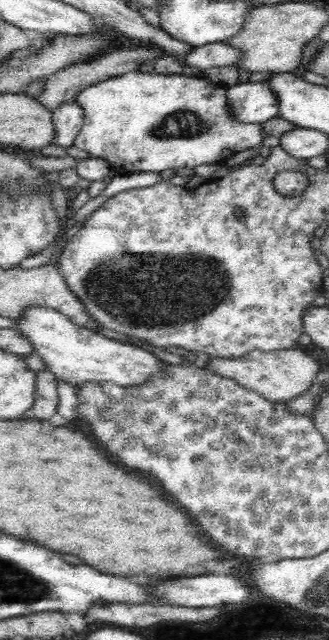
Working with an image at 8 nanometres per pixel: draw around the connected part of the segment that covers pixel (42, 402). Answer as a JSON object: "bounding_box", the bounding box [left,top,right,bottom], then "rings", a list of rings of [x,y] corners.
{"bounding_box":[30,369,56,419],"rings":[[[47,369],[36,372],[36,395],[30,408],[37,419],[54,419],[56,415],[56,381],[56,376]]]}

